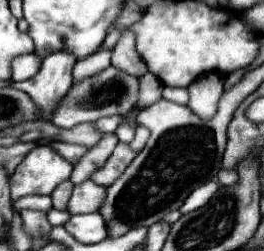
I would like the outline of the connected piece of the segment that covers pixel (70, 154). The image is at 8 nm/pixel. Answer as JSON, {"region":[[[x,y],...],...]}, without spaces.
{"region":[[[51,143],[51,147],[55,149],[55,151],[59,151],[67,161],[71,161],[71,163],[75,163],[85,151],[87,151],[87,147],[81,147],[81,145],[73,145],[73,143]]]}

